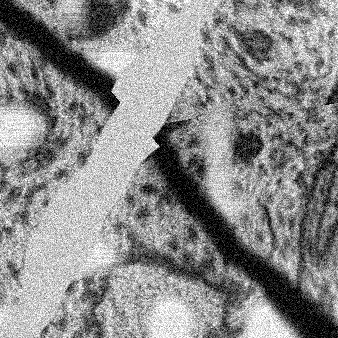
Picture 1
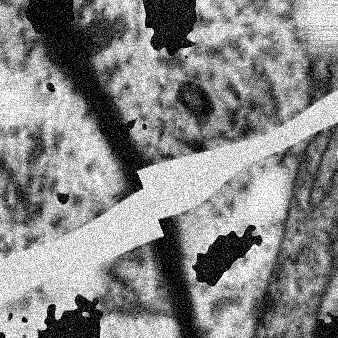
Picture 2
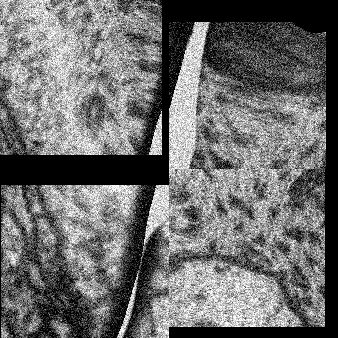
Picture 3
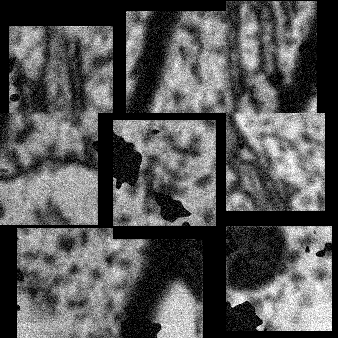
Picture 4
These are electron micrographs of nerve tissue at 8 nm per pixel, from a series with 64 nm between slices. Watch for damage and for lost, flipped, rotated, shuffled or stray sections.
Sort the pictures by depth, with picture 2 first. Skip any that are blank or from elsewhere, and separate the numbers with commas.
2, 1, 3, 4

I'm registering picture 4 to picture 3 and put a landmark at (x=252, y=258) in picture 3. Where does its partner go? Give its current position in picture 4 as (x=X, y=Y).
(x=92, y=159)

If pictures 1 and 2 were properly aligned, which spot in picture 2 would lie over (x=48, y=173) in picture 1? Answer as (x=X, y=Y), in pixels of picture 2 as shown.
(x=41, y=221)

